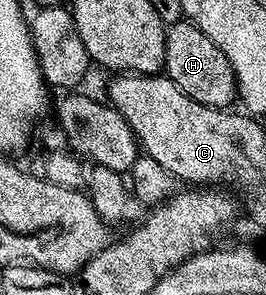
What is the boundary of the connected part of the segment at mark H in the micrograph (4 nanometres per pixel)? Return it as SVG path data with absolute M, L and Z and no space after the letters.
M181 20L165 29L163 73L174 80L190 100L198 100L198 104L228 108L232 101L237 101L238 83L230 60L226 60L226 52L222 52L222 48L193 22Z

